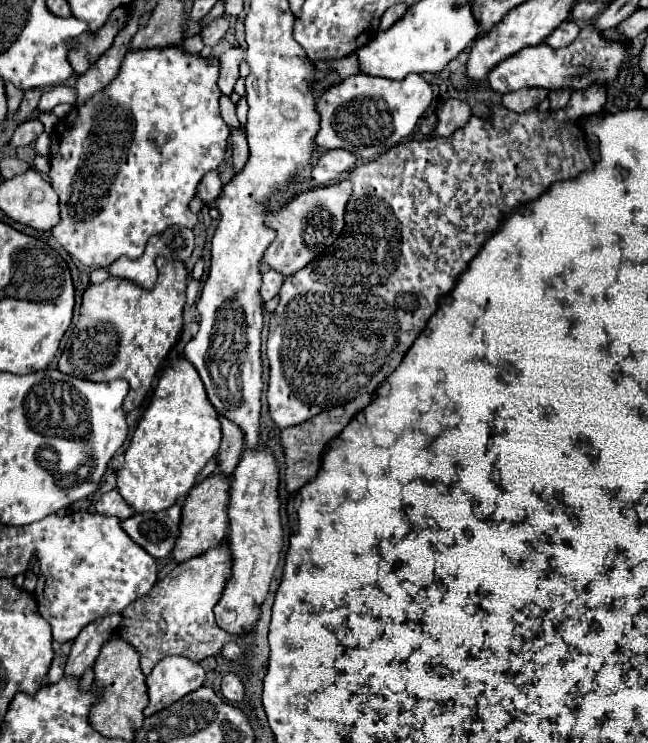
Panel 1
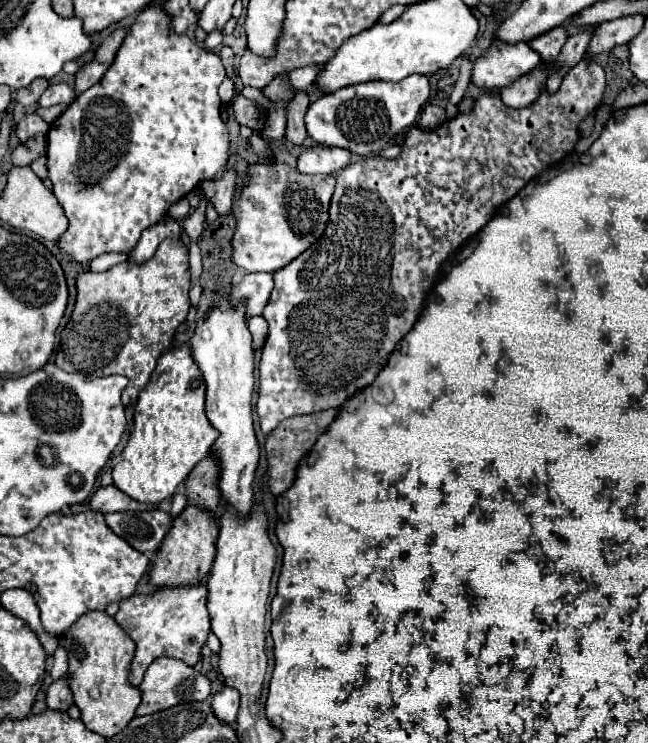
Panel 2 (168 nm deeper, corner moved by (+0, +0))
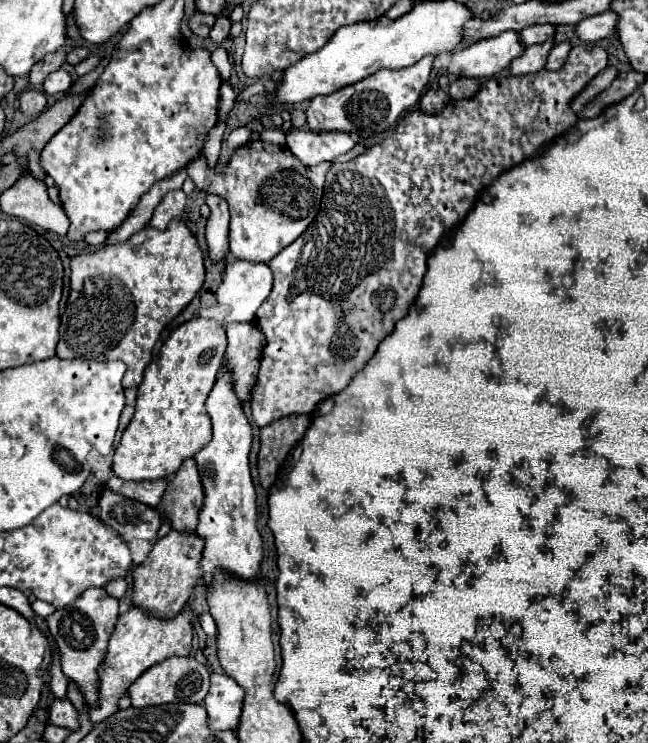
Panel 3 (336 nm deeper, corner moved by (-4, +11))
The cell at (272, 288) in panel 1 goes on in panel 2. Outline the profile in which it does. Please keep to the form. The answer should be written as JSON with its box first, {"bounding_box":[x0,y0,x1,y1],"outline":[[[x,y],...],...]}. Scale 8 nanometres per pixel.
{"bounding_box":[231,273,273,317],"outline":[[[247,273],[243,277],[243,281],[231,289],[231,299],[239,301],[241,297],[245,297],[247,299],[247,315],[253,317],[253,315],[259,315],[263,311],[263,307],[269,301],[271,291],[273,291],[273,275],[271,273]]]}

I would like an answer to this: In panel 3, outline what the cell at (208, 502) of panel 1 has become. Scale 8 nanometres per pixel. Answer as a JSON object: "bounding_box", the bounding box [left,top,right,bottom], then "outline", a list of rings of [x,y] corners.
{"bounding_box":[131,532,203,620],"outline":[[[169,532],[159,542],[155,542],[145,562],[133,570],[131,606],[145,610],[147,614],[159,620],[175,618],[185,608],[191,590],[199,582],[201,552],[203,552],[203,540],[199,540],[199,536],[195,534],[179,536],[179,532]]]}

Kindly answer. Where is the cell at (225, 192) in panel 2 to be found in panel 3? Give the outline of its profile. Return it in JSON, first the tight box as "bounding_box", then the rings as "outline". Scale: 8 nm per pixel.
{"bounding_box":[205,196,229,264],"outline":[[[207,196],[205,204],[211,208],[211,216],[205,226],[209,260],[217,264],[223,262],[229,254],[229,208],[219,196]]]}

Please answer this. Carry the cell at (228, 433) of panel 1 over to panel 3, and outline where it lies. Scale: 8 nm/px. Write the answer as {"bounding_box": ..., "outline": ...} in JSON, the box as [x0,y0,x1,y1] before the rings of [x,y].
{"bounding_box":[157,458,203,534],"outline":[[[187,458],[177,470],[175,480],[167,486],[157,510],[161,518],[169,520],[173,530],[193,534],[201,502],[203,486],[199,484],[199,472],[195,468],[195,460]]]}

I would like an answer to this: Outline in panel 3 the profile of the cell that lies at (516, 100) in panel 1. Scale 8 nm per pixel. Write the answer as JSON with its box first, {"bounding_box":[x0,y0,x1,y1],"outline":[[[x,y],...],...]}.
{"bounding_box":[511,40,553,76],"outline":[[[545,40],[541,44],[535,46],[527,46],[525,52],[519,56],[519,60],[511,62],[511,74],[513,76],[521,76],[521,74],[531,74],[531,72],[539,72],[541,68],[545,68],[549,50],[553,48],[553,40]]]}

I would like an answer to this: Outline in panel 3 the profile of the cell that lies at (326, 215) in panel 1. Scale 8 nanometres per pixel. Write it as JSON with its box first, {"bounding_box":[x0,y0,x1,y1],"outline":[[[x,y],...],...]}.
{"bounding_box":[187,140,331,262],"outline":[[[253,140],[235,150],[223,172],[213,172],[205,156],[187,164],[187,174],[193,178],[197,190],[217,194],[227,200],[231,210],[229,222],[229,250],[235,258],[251,262],[267,262],[279,254],[287,244],[305,232],[319,212],[325,174],[331,162],[305,166],[287,146]]]}

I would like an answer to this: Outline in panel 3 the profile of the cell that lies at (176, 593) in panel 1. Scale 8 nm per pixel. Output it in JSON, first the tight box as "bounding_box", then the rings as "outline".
{"bounding_box":[87,608,197,724],"outline":[[[131,608],[129,612],[119,616],[119,622],[107,644],[105,662],[99,668],[97,706],[87,704],[89,720],[95,724],[95,722],[101,722],[101,720],[109,718],[111,714],[115,714],[119,710],[119,704],[117,704],[119,698],[125,696],[127,688],[151,666],[155,666],[171,656],[189,656],[195,622],[197,622],[197,612],[187,610],[187,608],[175,620],[155,620],[139,608]]]}

